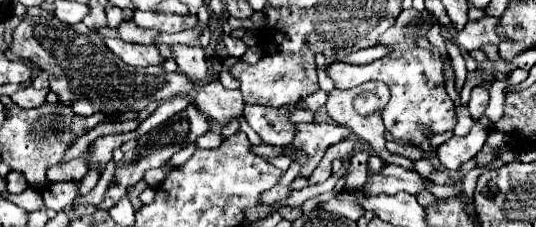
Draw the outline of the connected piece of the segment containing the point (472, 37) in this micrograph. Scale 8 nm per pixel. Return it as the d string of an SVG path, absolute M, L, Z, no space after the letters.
M483 16L477 22L467 22L467 26L461 32L449 30L447 38L453 36L455 44L465 48L465 50L477 50L483 48L485 44L501 44L505 38L501 34L497 34L499 28L499 18L491 18L491 16Z

